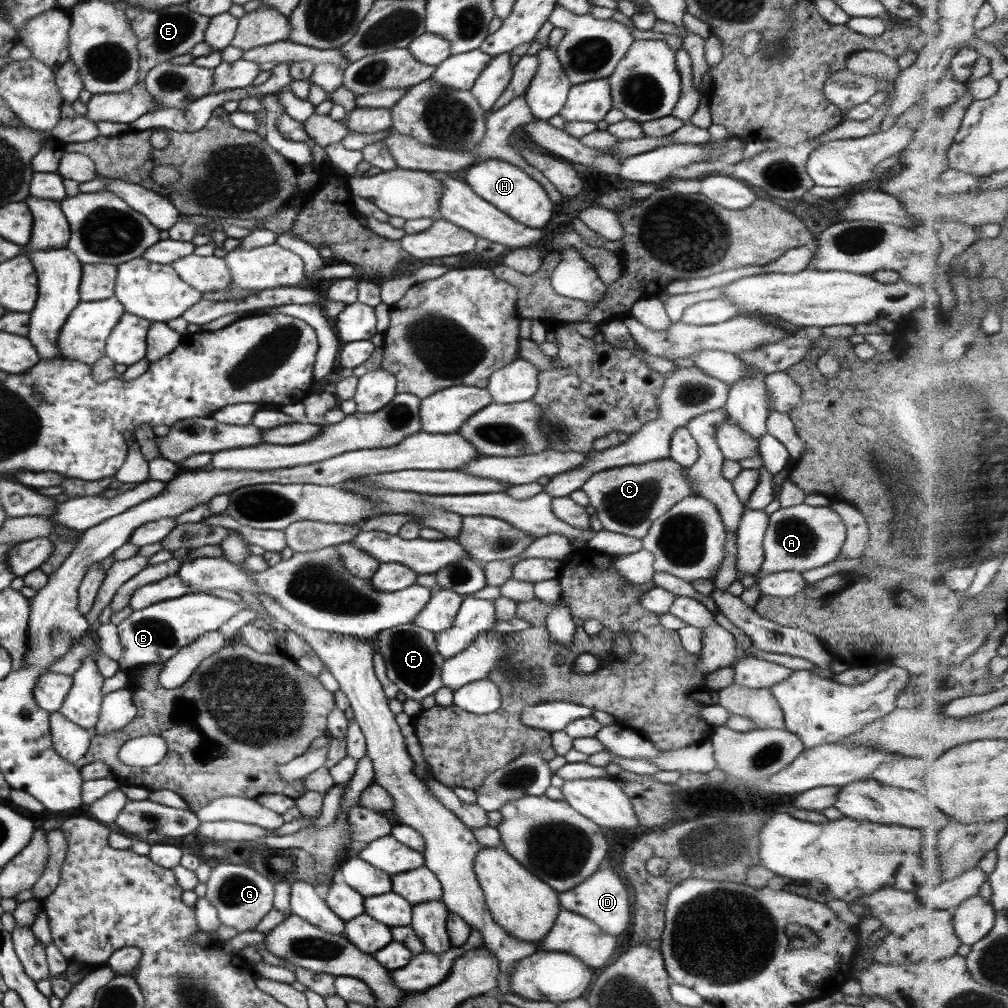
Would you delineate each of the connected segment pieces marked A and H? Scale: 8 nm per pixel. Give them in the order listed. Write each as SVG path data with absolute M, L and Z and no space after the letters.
M808 504L781 506L776 512L769 514L768 524L763 540L764 562L761 564L756 582L750 588L745 589L740 596L748 608L755 608L758 600L764 598L758 586L758 579L762 575L784 571L802 573L818 568L818 566L824 566L839 558L847 536L847 528L840 515L826 506Z
M500 159L478 161L466 171L464 180L474 190L474 193L523 226L540 229L546 226L552 218L553 202L543 186L512 163L508 164Z

